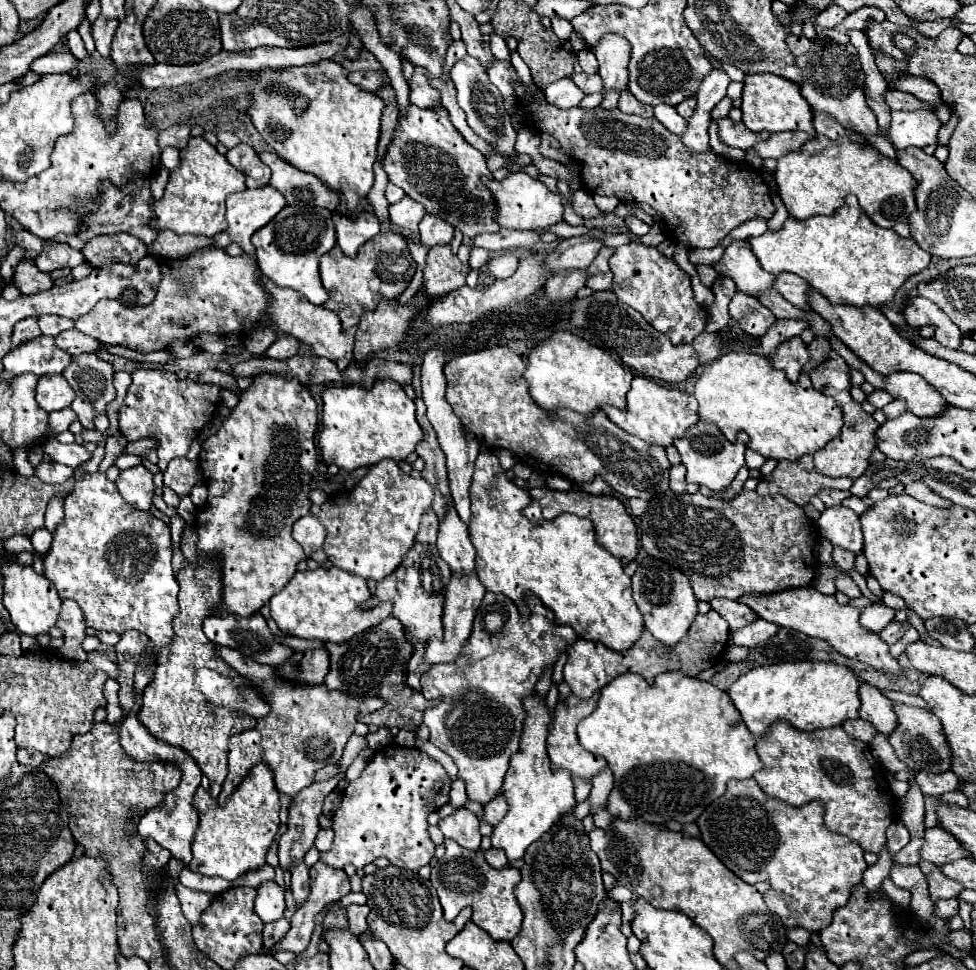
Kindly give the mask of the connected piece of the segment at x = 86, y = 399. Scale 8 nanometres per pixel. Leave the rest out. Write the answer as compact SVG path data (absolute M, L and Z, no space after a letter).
M80 354L72 356L72 364L62 372L62 376L76 392L72 410L78 414L80 424L92 430L94 416L104 414L108 402L116 398L112 364L100 360L96 354Z

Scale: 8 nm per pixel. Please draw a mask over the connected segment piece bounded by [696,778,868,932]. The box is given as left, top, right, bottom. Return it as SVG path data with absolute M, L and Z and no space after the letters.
M750 778L750 780L732 780L732 782L728 784L728 790L724 792L724 796L720 796L718 800L714 800L714 802L704 810L704 814L696 820L696 824L698 824L698 828L700 828L700 840L724 862L724 866L726 866L728 870L732 870L732 872L734 872L738 878L742 878L746 884L756 884L756 882L768 882L768 884L770 884L770 890L764 894L764 902L766 902L766 906L770 906L772 912L776 912L776 914L782 918L782 922L784 922L786 926L790 926L790 928L800 926L800 928L806 928L806 930L820 932L822 928L830 926L834 910L838 910L840 906L844 906L844 904L848 902L848 898L850 898L850 894L852 894L852 888L862 882L862 872L868 868L868 864L866 864L866 860L864 860L864 850L862 850L856 842L852 842L850 838L846 838L846 836L842 836L842 834L836 834L836 832L830 832L830 830L824 826L822 816L824 816L824 806L822 806L820 802L810 802L810 804L806 804L806 806L802 806L802 808L788 806L788 804L784 804L784 802L778 802L778 800L774 800L774 798L768 798L762 790L758 790L756 780Z

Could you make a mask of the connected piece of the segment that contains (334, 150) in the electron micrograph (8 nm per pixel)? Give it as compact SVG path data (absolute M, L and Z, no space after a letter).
M322 60L318 64L286 68L286 70L282 68L262 70L260 82L264 82L264 72L268 74L266 82L274 82L274 84L256 84L252 88L252 94L256 100L248 108L248 116L252 118L256 130L276 150L276 154L282 160L286 160L298 170L318 176L328 186L328 190L336 192L346 202L346 208L350 210L350 214L356 214L358 202L370 192L374 184L372 166L376 162L376 148L380 138L380 118L384 108L382 98L350 84L346 80L348 72L334 60Z

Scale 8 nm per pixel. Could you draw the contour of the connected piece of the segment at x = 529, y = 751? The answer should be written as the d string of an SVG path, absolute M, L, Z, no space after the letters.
M536 694L526 698L526 712L528 718L524 722L524 734L520 742L520 750L512 756L510 768L504 776L502 792L510 804L508 810L508 822L500 822L496 826L496 832L492 832L492 846L502 848L508 856L508 860L520 860L524 856L524 850L542 838L562 814L568 814L574 806L574 784L570 780L568 770L556 770L552 772L550 760L546 754L546 736L548 736L548 710L544 706L544 700L540 700Z

